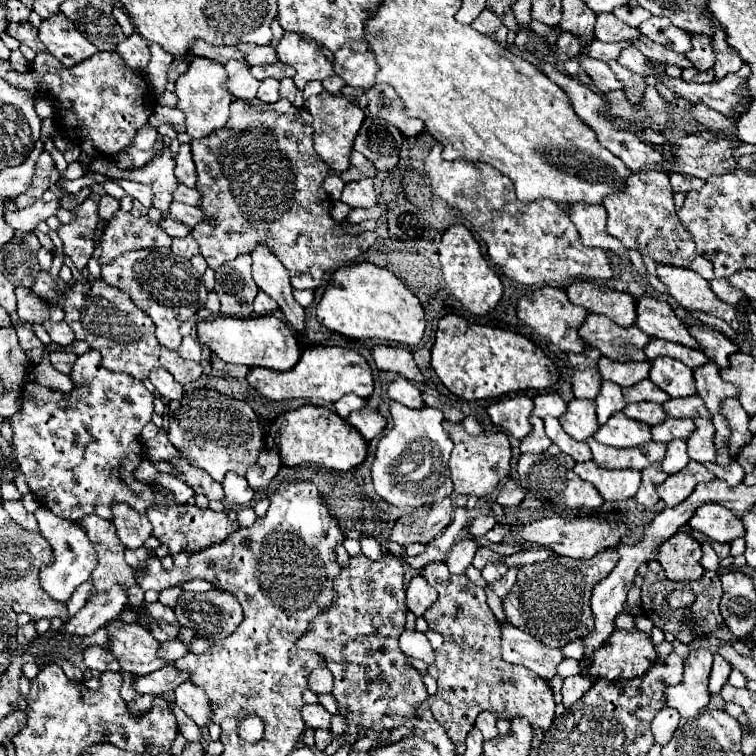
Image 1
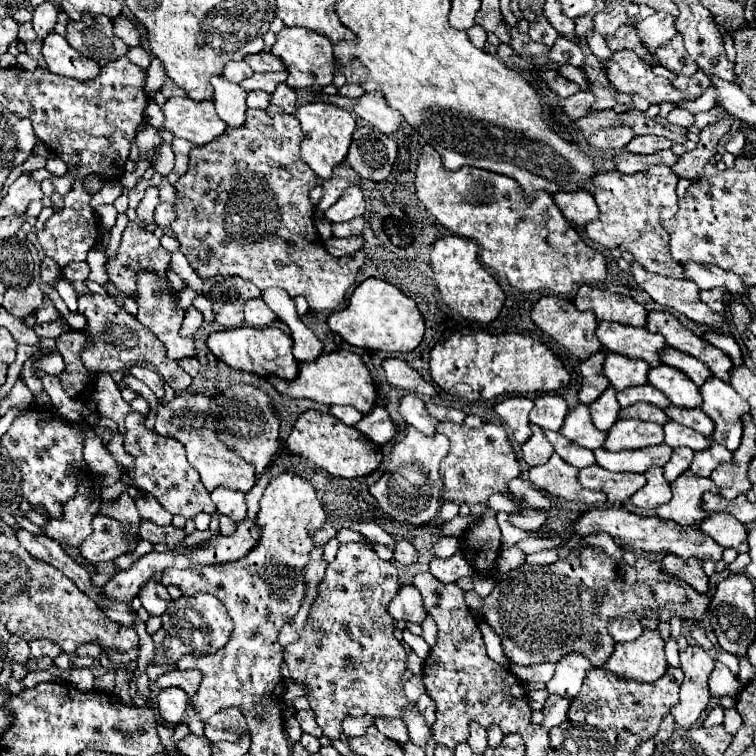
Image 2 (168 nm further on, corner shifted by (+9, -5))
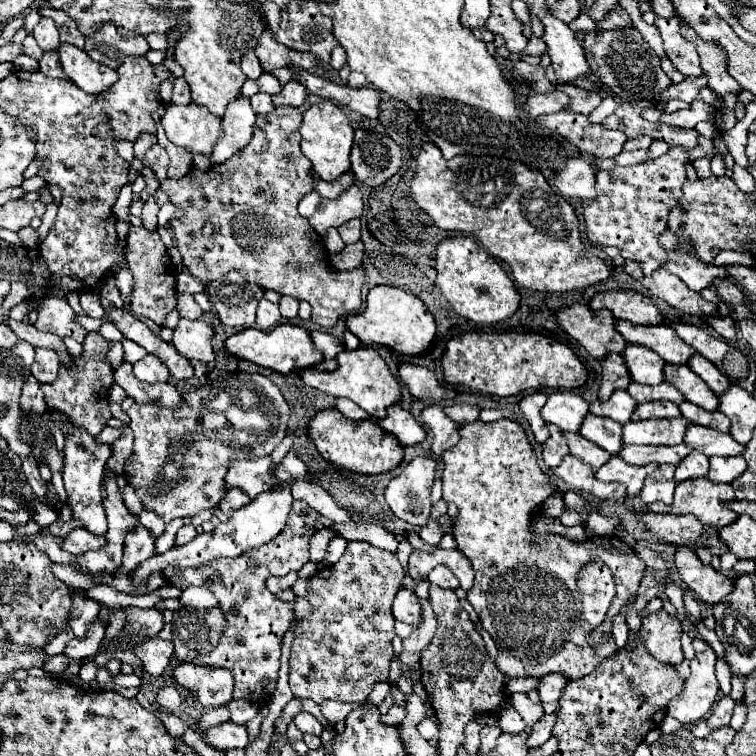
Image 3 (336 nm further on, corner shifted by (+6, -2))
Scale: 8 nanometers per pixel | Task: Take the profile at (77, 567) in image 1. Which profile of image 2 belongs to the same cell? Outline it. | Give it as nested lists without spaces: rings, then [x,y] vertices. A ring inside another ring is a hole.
[[[83,480],[83,484],[79,484],[79,492],[65,504],[63,518],[49,520],[41,526],[41,532],[61,546],[79,548],[91,536],[91,520],[97,510],[99,490],[91,480]]]

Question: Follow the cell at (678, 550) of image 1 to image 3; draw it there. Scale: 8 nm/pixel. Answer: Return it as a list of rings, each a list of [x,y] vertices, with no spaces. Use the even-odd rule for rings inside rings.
[[[678,547],[674,563],[676,563],[676,569],[678,569],[682,581],[704,603],[716,605],[722,601],[722,597],[726,593],[730,593],[734,589],[732,579],[728,579],[726,575],[722,575],[720,571],[716,571],[710,565],[702,565],[702,561],[696,557],[696,553],[686,547]]]

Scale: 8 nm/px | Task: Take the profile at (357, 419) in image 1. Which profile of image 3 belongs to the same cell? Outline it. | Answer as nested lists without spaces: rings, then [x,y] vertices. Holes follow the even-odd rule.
[[[392,405],[388,409],[388,415],[378,421],[380,427],[384,427],[388,433],[392,433],[404,447],[406,445],[418,445],[424,441],[426,431],[424,427],[412,417],[410,411],[402,409],[400,405]]]

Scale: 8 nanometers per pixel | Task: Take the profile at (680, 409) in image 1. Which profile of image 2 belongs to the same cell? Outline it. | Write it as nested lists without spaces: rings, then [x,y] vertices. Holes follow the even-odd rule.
[[[667,406],[663,410],[667,414],[669,420],[675,420],[683,426],[689,426],[697,432],[701,432],[703,436],[711,436],[713,434],[713,422],[709,416],[703,414],[701,408],[679,408],[679,406]]]

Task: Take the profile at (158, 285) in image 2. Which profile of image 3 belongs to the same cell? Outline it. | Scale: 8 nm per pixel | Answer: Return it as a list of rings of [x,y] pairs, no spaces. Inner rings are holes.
[[[180,319],[174,329],[172,343],[184,357],[210,363],[216,359],[212,351],[212,335],[214,335],[214,329],[208,323],[200,319],[196,321]]]

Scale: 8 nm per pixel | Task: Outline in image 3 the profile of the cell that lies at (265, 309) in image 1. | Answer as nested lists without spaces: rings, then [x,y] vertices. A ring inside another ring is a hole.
[[[262,299],[260,305],[258,305],[258,313],[256,313],[256,329],[270,331],[280,321],[282,321],[282,315],[280,315],[278,303],[270,303],[270,301]]]

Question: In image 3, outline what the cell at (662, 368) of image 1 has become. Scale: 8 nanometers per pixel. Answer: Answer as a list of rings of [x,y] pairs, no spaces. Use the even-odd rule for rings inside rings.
[[[666,365],[664,373],[666,381],[678,387],[678,391],[682,391],[690,403],[706,411],[718,411],[718,395],[696,373],[692,373],[688,365]]]

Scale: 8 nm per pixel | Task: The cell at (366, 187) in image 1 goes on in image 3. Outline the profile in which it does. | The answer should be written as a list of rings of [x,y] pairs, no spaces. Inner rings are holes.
[[[356,185],[348,187],[338,199],[322,199],[316,213],[308,219],[320,237],[326,237],[330,227],[340,227],[350,219],[362,217],[362,193]]]

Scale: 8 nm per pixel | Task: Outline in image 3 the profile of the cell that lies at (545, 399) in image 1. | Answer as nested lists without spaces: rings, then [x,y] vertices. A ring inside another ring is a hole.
[[[554,391],[542,409],[542,417],[548,423],[558,425],[562,431],[580,431],[584,417],[588,415],[588,403],[570,391]]]

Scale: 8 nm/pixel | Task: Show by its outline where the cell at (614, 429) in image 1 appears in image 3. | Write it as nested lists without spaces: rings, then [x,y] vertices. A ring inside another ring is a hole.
[[[684,417],[676,419],[646,419],[646,421],[628,421],[624,425],[624,443],[626,445],[680,445],[690,427],[690,421]]]

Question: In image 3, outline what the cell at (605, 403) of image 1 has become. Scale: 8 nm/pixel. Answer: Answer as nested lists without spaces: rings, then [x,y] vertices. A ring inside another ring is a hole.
[[[618,389],[618,391],[612,393],[612,397],[610,397],[606,403],[602,403],[602,401],[592,401],[592,403],[590,403],[590,413],[592,413],[592,415],[610,417],[610,419],[620,421],[620,423],[624,425],[624,423],[630,421],[630,415],[634,413],[636,405],[638,405],[638,403],[630,397],[628,391]]]

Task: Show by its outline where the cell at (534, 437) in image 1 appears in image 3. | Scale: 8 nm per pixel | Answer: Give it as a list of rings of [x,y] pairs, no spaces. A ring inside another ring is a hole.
[[[548,425],[548,429],[550,429],[550,439],[544,443],[542,459],[548,467],[558,467],[562,459],[568,455],[568,445],[562,431],[556,425]]]

